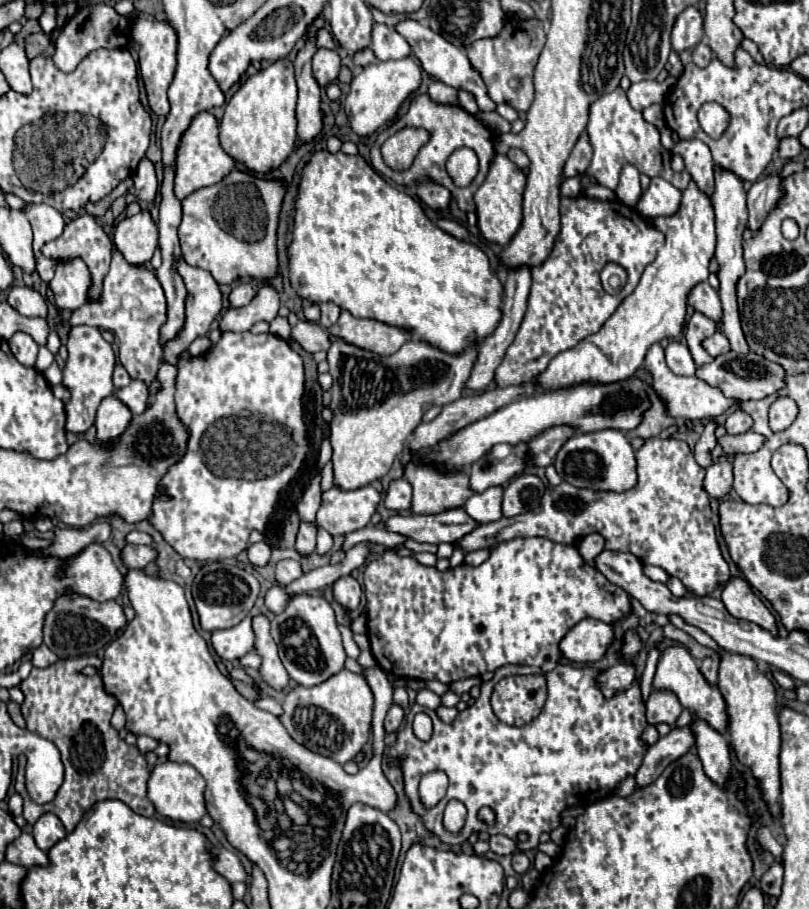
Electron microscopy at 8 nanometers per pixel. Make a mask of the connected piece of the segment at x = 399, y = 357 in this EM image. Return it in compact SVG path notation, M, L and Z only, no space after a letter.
M337 338L331 340L327 362L329 374L333 376L333 484L349 492L369 486L391 470L393 460L403 452L413 430L429 410L421 404L445 406L463 394L463 386L477 358L477 346L453 356L427 342L409 340L395 354L381 358Z

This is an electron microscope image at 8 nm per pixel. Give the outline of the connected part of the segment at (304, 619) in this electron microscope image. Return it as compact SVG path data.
M295 596L287 610L271 620L271 636L279 646L279 658L285 670L301 686L321 684L329 676L337 674L347 658L341 644L341 634L337 630L335 612L331 604L321 596Z

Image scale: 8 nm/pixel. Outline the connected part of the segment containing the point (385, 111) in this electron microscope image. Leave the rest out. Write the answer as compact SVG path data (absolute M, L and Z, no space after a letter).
M413 56L401 60L387 60L375 62L363 68L351 80L351 90L343 102L343 110L349 118L349 124L355 134L367 136L379 130L383 124L395 118L401 104L421 86L421 66L415 62Z

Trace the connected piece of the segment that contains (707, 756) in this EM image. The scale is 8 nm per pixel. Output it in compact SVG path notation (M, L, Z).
M693 718L693 732L695 732L695 746L697 756L703 762L705 774L721 788L727 786L729 774L731 774L731 756L729 756L729 744L723 734L717 730L711 730L707 722Z

